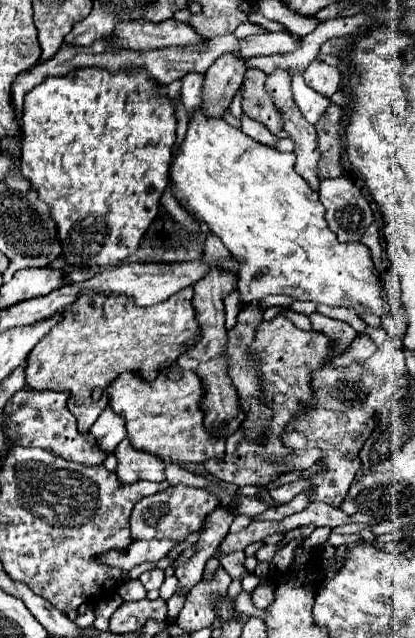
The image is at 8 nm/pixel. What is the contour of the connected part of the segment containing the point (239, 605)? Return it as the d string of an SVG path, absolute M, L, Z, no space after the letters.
M242 590L242 593L240 593L236 598L236 603L234 606L235 610L238 612L242 612L251 616L257 616L261 619L264 619L268 614L266 610L256 608L250 599L250 595L244 590Z

